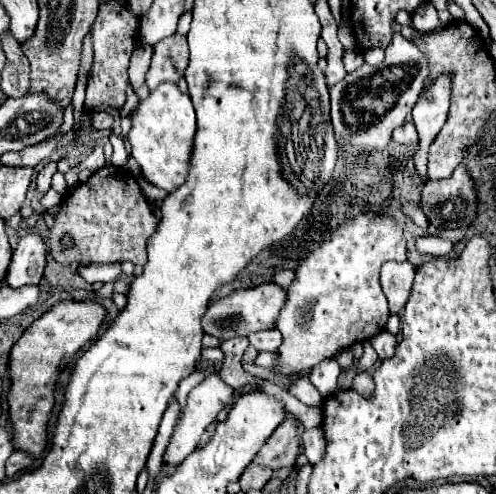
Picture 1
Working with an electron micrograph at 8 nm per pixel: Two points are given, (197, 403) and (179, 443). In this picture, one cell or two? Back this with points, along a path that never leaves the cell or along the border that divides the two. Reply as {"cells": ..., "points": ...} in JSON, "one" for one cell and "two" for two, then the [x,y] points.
{"cells":"one","points":[[188,423]]}

